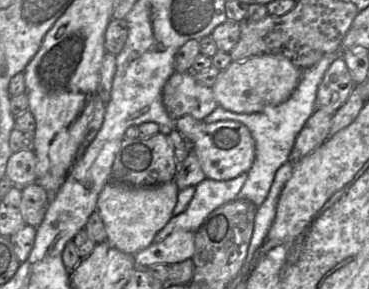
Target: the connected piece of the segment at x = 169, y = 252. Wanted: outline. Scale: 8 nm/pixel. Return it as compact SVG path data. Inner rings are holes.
M177 230L159 243L133 255L137 268L145 269L155 264L172 265L193 257L195 251L195 232Z

